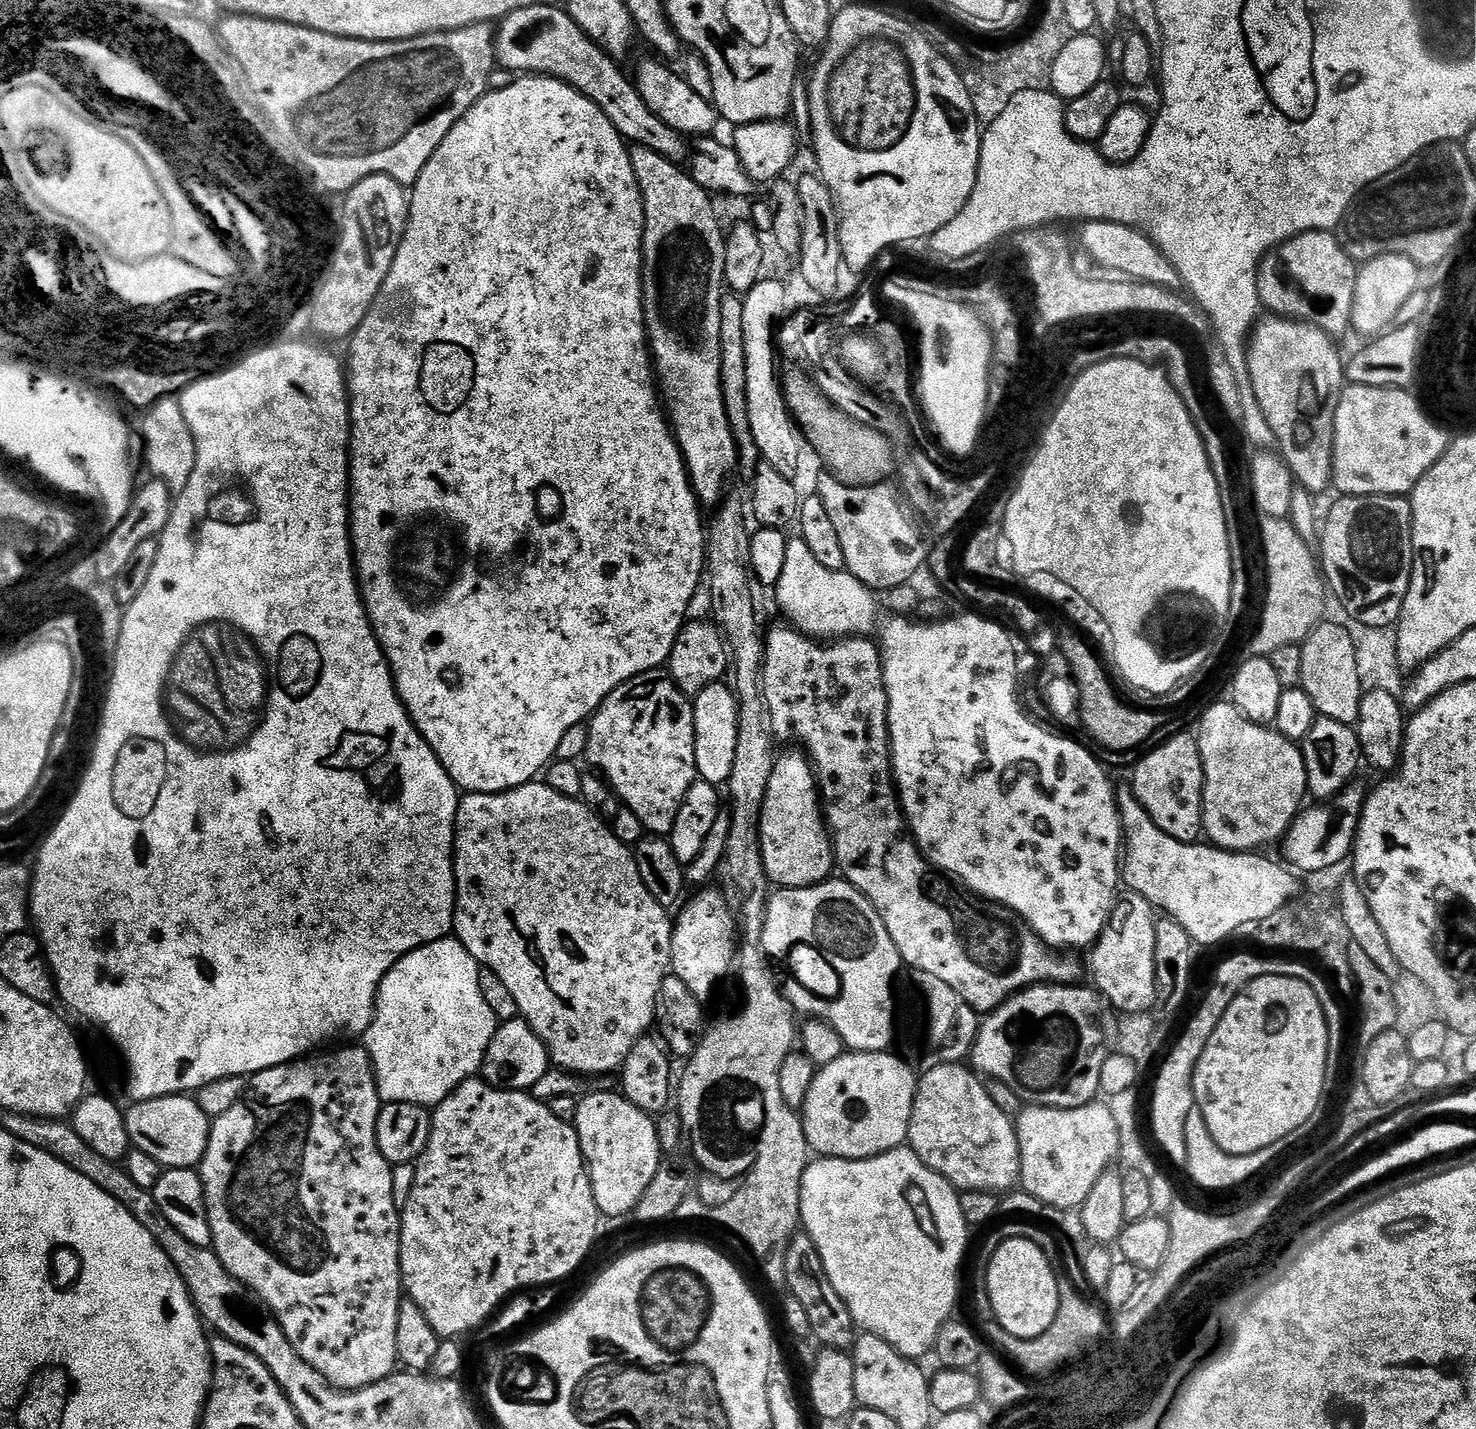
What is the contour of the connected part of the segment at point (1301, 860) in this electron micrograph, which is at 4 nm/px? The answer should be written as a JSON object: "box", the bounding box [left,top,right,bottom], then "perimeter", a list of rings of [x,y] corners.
{"box":[1282,786,1366,872],"perimeter":[[[1347,786],[1341,789],[1327,802],[1317,803],[1317,808],[1305,807],[1293,820],[1282,841],[1285,856],[1283,859],[1293,869],[1301,868],[1304,872],[1328,872],[1351,857],[1366,799],[1365,789],[1354,787]]]}

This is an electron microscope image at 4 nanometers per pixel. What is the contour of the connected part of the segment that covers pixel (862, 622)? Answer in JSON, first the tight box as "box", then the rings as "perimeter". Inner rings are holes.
{"box":[774,538,881,642],"perimeter":[[[801,538],[788,541],[786,566],[782,566],[782,578],[778,578],[774,595],[781,614],[788,619],[785,621],[791,627],[824,642],[833,638],[871,637],[877,631],[878,621],[881,619],[880,608],[876,605],[877,593],[847,570],[822,566]]]}

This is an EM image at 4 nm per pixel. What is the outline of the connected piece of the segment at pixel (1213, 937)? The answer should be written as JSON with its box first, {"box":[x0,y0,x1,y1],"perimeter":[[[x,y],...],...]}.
{"box":[1116,786,1297,945],"perimeter":[[[1124,786],[1116,792],[1116,805],[1120,808],[1120,824],[1124,827],[1124,847],[1122,849],[1122,884],[1127,891],[1142,894],[1165,917],[1176,920],[1178,926],[1189,936],[1193,945],[1220,944],[1236,931],[1247,929],[1249,924],[1260,924],[1262,918],[1278,914],[1293,900],[1297,899],[1296,880],[1283,863],[1275,864],[1264,854],[1256,852],[1225,852],[1223,848],[1208,842],[1187,844],[1170,838],[1146,814],[1131,787]]]}

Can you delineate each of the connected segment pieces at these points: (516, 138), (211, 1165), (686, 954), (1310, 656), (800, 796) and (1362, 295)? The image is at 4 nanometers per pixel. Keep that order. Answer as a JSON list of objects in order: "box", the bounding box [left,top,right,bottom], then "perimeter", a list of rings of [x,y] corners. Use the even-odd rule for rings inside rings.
[{"box":[346,75,706,794],"perimeter":[[[521,75],[521,76],[520,76],[520,77],[519,77],[519,78],[516,78],[516,79],[513,79],[513,80],[516,80],[516,81],[514,81],[514,82],[513,82],[513,84],[508,84],[508,85],[506,85],[506,86],[505,86],[505,88],[500,88],[500,89],[498,89],[498,90],[497,90],[497,92],[495,92],[495,90],[489,90],[489,91],[487,91],[487,92],[485,92],[485,93],[484,93],[484,95],[483,95],[483,96],[481,96],[481,98],[480,98],[480,101],[478,101],[478,102],[477,102],[477,104],[475,104],[475,106],[474,106],[474,107],[472,107],[472,109],[471,109],[471,110],[469,110],[469,112],[468,112],[468,113],[466,113],[466,115],[464,115],[464,116],[463,116],[463,117],[462,117],[462,119],[460,119],[460,120],[459,120],[459,121],[458,121],[458,123],[456,123],[456,124],[455,124],[455,125],[454,125],[454,126],[453,126],[453,128],[452,128],[452,129],[451,129],[451,130],[450,130],[450,134],[446,134],[446,138],[442,138],[442,142],[441,142],[441,143],[440,143],[440,145],[439,145],[439,146],[438,146],[438,150],[434,150],[434,154],[433,154],[433,155],[432,155],[432,157],[431,157],[431,158],[430,158],[430,162],[426,162],[426,166],[425,166],[425,167],[424,167],[424,169],[423,169],[423,170],[422,170],[422,174],[421,174],[421,175],[420,175],[420,177],[418,177],[418,178],[417,178],[417,179],[416,179],[416,183],[415,183],[415,184],[413,184],[413,185],[411,185],[411,188],[410,188],[410,203],[409,203],[409,206],[408,206],[408,220],[407,220],[407,224],[406,224],[406,226],[405,226],[405,228],[404,228],[404,236],[403,236],[403,237],[402,237],[402,238],[401,238],[401,240],[400,240],[400,243],[399,243],[399,244],[398,244],[398,246],[397,246],[397,253],[396,253],[396,254],[394,254],[394,262],[393,262],[393,265],[392,265],[392,266],[390,266],[390,272],[389,272],[389,274],[388,274],[388,275],[386,275],[386,278],[385,278],[385,281],[384,281],[384,282],[382,282],[382,286],[381,286],[381,290],[380,290],[380,291],[378,291],[378,294],[377,294],[377,297],[376,297],[376,298],[374,298],[374,302],[373,302],[373,305],[372,305],[372,306],[370,306],[370,310],[369,310],[369,312],[368,312],[368,313],[367,313],[367,314],[366,314],[366,316],[365,316],[365,320],[364,320],[364,321],[363,321],[363,322],[362,322],[362,324],[361,324],[361,325],[360,325],[360,326],[358,326],[358,328],[357,328],[357,330],[356,330],[356,332],[355,332],[355,333],[353,333],[353,335],[352,335],[352,336],[351,336],[351,337],[350,337],[350,343],[349,343],[349,344],[348,344],[348,345],[350,345],[350,344],[352,344],[352,345],[350,345],[350,346],[349,346],[349,348],[348,348],[348,356],[349,356],[349,360],[346,360],[346,383],[347,383],[347,386],[348,386],[348,422],[349,422],[349,425],[350,425],[350,451],[349,451],[349,454],[348,454],[348,470],[349,470],[349,473],[348,473],[348,482],[349,482],[349,485],[350,485],[350,531],[351,531],[351,534],[352,534],[352,554],[353,554],[353,557],[354,557],[354,559],[355,559],[355,561],[356,561],[356,578],[357,578],[357,580],[359,580],[359,581],[360,581],[360,595],[361,595],[361,596],[363,596],[363,598],[364,598],[364,609],[365,609],[365,610],[366,610],[366,611],[368,611],[368,621],[370,621],[370,622],[371,622],[371,624],[372,624],[372,629],[374,629],[374,630],[375,630],[375,632],[376,632],[376,637],[377,637],[377,638],[378,638],[378,642],[379,642],[379,643],[380,643],[380,648],[381,648],[381,650],[382,650],[382,651],[384,651],[384,657],[385,657],[385,658],[386,658],[386,659],[388,659],[388,668],[389,668],[389,670],[391,670],[391,672],[392,672],[392,681],[393,681],[393,682],[395,682],[395,683],[396,683],[396,693],[397,693],[397,694],[398,694],[398,695],[399,695],[399,696],[400,696],[400,700],[401,700],[401,702],[403,702],[403,703],[404,703],[404,709],[406,709],[406,710],[407,710],[407,712],[408,712],[408,717],[410,717],[410,719],[412,719],[412,722],[413,722],[413,724],[415,724],[415,725],[416,725],[416,728],[417,728],[417,730],[419,730],[419,732],[420,732],[420,733],[421,733],[421,734],[422,734],[422,738],[423,738],[423,739],[424,739],[424,741],[425,741],[425,742],[427,742],[427,744],[428,744],[428,745],[430,745],[430,747],[432,747],[432,749],[433,749],[433,750],[434,750],[434,754],[435,754],[435,755],[436,755],[436,756],[437,756],[437,758],[438,758],[438,759],[440,759],[440,761],[441,761],[441,762],[442,762],[442,766],[443,766],[443,767],[444,767],[444,769],[445,769],[445,770],[446,770],[446,774],[450,774],[450,778],[451,778],[451,779],[452,779],[452,781],[453,781],[453,782],[455,782],[455,784],[456,784],[456,786],[457,786],[457,789],[460,789],[460,790],[463,790],[463,791],[464,791],[464,792],[465,792],[465,793],[468,793],[468,794],[471,794],[471,793],[473,793],[473,792],[491,792],[491,793],[493,793],[493,792],[508,792],[508,791],[510,791],[510,789],[511,789],[511,788],[521,788],[521,787],[522,787],[522,785],[524,785],[524,784],[531,784],[531,783],[533,783],[533,781],[535,781],[535,780],[536,780],[536,779],[537,779],[537,777],[539,777],[539,776],[536,776],[536,775],[538,775],[538,774],[539,774],[539,772],[540,772],[540,775],[541,775],[541,773],[543,773],[543,772],[544,772],[544,771],[545,771],[545,769],[547,769],[547,767],[548,767],[548,765],[549,765],[549,764],[551,764],[551,763],[552,763],[552,761],[553,761],[553,759],[554,759],[554,757],[555,757],[555,755],[556,755],[556,751],[557,751],[557,750],[558,750],[558,742],[562,742],[562,738],[563,738],[563,737],[564,737],[564,735],[566,735],[566,730],[570,730],[570,726],[578,726],[578,725],[579,725],[579,724],[583,724],[583,723],[585,723],[585,721],[587,721],[587,720],[588,720],[588,719],[589,719],[589,717],[591,717],[591,715],[592,715],[592,713],[593,713],[593,712],[595,712],[595,711],[596,711],[596,709],[597,709],[597,708],[599,708],[599,707],[600,707],[600,703],[602,703],[602,701],[604,701],[604,700],[605,700],[605,698],[607,698],[607,696],[608,696],[608,695],[610,695],[610,693],[612,693],[612,691],[614,691],[614,690],[615,690],[615,689],[616,689],[616,688],[617,688],[617,687],[618,687],[618,685],[620,685],[620,684],[624,684],[624,683],[625,683],[625,682],[627,682],[627,680],[632,680],[632,679],[633,679],[633,678],[634,678],[634,677],[635,677],[635,676],[640,676],[640,675],[641,675],[641,674],[642,674],[642,673],[643,673],[643,672],[650,672],[650,671],[653,671],[653,670],[656,670],[656,669],[659,669],[659,668],[660,668],[660,667],[661,667],[661,666],[664,666],[664,665],[667,665],[667,662],[668,662],[668,655],[669,655],[669,654],[670,654],[670,653],[672,653],[672,647],[673,647],[673,646],[674,646],[674,642],[675,642],[675,641],[676,641],[676,639],[677,639],[677,638],[678,638],[678,634],[679,634],[679,633],[680,633],[680,629],[681,629],[681,628],[683,628],[683,627],[684,627],[684,625],[685,625],[685,623],[686,623],[686,621],[687,621],[687,620],[688,620],[688,619],[689,619],[689,616],[690,616],[690,613],[688,613],[688,607],[690,607],[690,606],[691,606],[691,604],[692,604],[692,599],[694,599],[694,598],[695,598],[695,596],[696,596],[696,591],[698,591],[698,590],[699,590],[699,588],[702,588],[702,577],[703,577],[703,576],[704,576],[704,575],[705,575],[705,572],[706,572],[706,524],[705,524],[705,521],[704,521],[704,524],[703,524],[703,522],[702,522],[702,521],[700,521],[700,510],[702,510],[702,508],[701,508],[701,505],[700,505],[700,504],[699,504],[699,503],[698,503],[698,499],[697,499],[697,497],[696,497],[696,495],[695,495],[695,493],[694,493],[694,492],[693,492],[693,486],[692,486],[692,483],[691,483],[691,481],[690,481],[690,480],[689,480],[689,477],[688,477],[688,470],[687,470],[687,468],[686,468],[686,465],[684,465],[684,460],[683,460],[683,458],[682,458],[682,456],[681,456],[681,455],[680,455],[680,449],[679,449],[679,447],[678,447],[678,446],[677,446],[677,445],[676,445],[676,440],[675,440],[675,439],[674,439],[674,437],[673,437],[673,432],[672,432],[672,430],[671,430],[671,427],[670,427],[670,425],[669,425],[669,422],[668,422],[668,420],[667,420],[667,419],[666,419],[666,417],[665,417],[665,413],[664,413],[664,412],[663,412],[663,411],[662,411],[662,408],[661,408],[661,405],[660,405],[660,404],[659,404],[659,403],[658,403],[658,392],[657,392],[657,389],[656,389],[656,388],[655,388],[655,387],[654,387],[654,365],[653,365],[653,363],[652,363],[652,357],[651,357],[651,355],[650,355],[650,349],[649,349],[649,346],[648,346],[648,334],[647,334],[647,332],[645,332],[645,330],[644,330],[644,295],[643,295],[643,294],[642,294],[642,273],[643,273],[643,270],[644,270],[644,253],[643,253],[643,251],[642,251],[642,245],[643,245],[643,242],[644,242],[644,203],[643,203],[643,202],[642,202],[642,194],[641,194],[641,193],[640,193],[640,187],[639,187],[639,186],[638,186],[638,178],[634,178],[634,166],[633,166],[633,165],[632,165],[632,153],[631,153],[631,151],[630,151],[630,148],[629,148],[629,145],[628,145],[628,144],[627,144],[627,143],[626,143],[626,141],[625,141],[625,139],[624,139],[624,138],[623,138],[623,137],[621,137],[621,136],[620,136],[620,134],[619,134],[619,132],[618,132],[618,130],[616,130],[616,129],[615,129],[615,128],[614,128],[614,126],[613,126],[613,125],[612,125],[612,124],[611,124],[611,122],[610,122],[610,119],[609,119],[609,118],[608,118],[608,117],[607,117],[607,116],[606,116],[606,114],[604,114],[604,113],[603,113],[603,112],[602,112],[602,110],[600,110],[600,109],[599,109],[599,107],[598,107],[598,106],[596,106],[596,105],[595,105],[595,104],[594,104],[594,102],[592,102],[592,101],[591,101],[591,100],[590,100],[590,98],[586,98],[586,97],[584,97],[584,96],[583,96],[583,94],[582,94],[582,93],[579,93],[579,92],[578,92],[578,90],[576,90],[576,89],[574,89],[574,88],[571,88],[571,87],[570,87],[570,86],[569,86],[569,85],[568,85],[568,84],[564,84],[564,83],[563,83],[563,82],[562,82],[562,81],[560,81],[560,80],[556,80],[556,79],[555,79],[555,77],[553,77],[553,76],[544,76],[544,75]],[[442,516],[448,516],[448,518],[452,518],[452,520],[454,520],[454,522],[456,522],[456,524],[458,524],[458,526],[460,526],[460,532],[450,532],[450,534],[452,534],[452,536],[454,536],[454,540],[456,540],[456,538],[458,538],[458,540],[460,540],[460,536],[464,536],[464,534],[466,534],[466,532],[468,532],[468,546],[470,546],[470,558],[468,558],[468,556],[466,556],[466,558],[464,558],[464,560],[462,560],[462,564],[464,564],[464,570],[462,570],[462,576],[460,576],[460,578],[458,578],[458,582],[456,582],[456,584],[454,584],[454,588],[452,588],[452,590],[450,590],[450,594],[448,594],[448,596],[446,596],[446,598],[444,598],[444,600],[442,600],[442,604],[440,604],[440,606],[436,606],[436,608],[428,608],[428,610],[424,610],[424,612],[420,612],[420,610],[414,610],[414,608],[412,608],[412,606],[406,606],[406,602],[404,602],[404,600],[400,600],[400,594],[398,594],[398,590],[396,590],[396,588],[394,588],[394,586],[386,586],[386,582],[384,582],[384,576],[386,576],[386,572],[390,572],[390,570],[388,570],[388,566],[390,566],[390,568],[402,568],[402,566],[398,566],[398,564],[396,564],[396,560],[394,560],[394,554],[396,554],[396,552],[406,552],[406,544],[410,544],[410,542],[412,542],[412,538],[414,538],[414,536],[416,536],[416,534],[418,534],[418,530],[420,530],[420,528],[422,528],[422,526],[426,526],[426,530],[430,530],[430,528],[432,528],[432,530],[434,530],[434,534],[432,534],[432,536],[434,536],[434,540],[440,540],[440,532],[438,532],[438,526],[440,526],[440,530],[442,530],[442,534],[444,534],[444,522],[442,522]]]},{"box":[198,1046,402,1392],"perimeter":[[[356,1046],[356,1048],[344,1048],[341,1052],[328,1052],[325,1056],[320,1055],[312,1054],[291,1064],[283,1064],[277,1068],[262,1070],[251,1077],[247,1081],[248,1089],[245,1090],[244,1097],[237,1104],[230,1105],[220,1117],[215,1117],[212,1120],[212,1129],[210,1130],[210,1138],[206,1146],[206,1154],[200,1159],[198,1171],[202,1178],[204,1197],[206,1198],[206,1206],[208,1207],[210,1230],[212,1231],[212,1248],[218,1254],[222,1266],[226,1266],[226,1270],[230,1270],[230,1274],[235,1278],[237,1284],[243,1286],[247,1291],[249,1288],[272,1311],[269,1312],[271,1319],[280,1325],[280,1329],[282,1329],[290,1342],[290,1346],[294,1348],[298,1354],[298,1358],[302,1358],[302,1362],[306,1362],[312,1366],[333,1388],[340,1388],[343,1392],[353,1392],[362,1386],[370,1386],[374,1382],[382,1382],[387,1376],[393,1375],[397,1371],[395,1368],[398,1368],[396,1334],[398,1332],[398,1310],[400,1309],[400,1301],[402,1299],[402,1281],[400,1278],[401,1209],[398,1207],[398,1200],[396,1204],[396,1184],[392,1181],[393,1165],[389,1164],[386,1158],[382,1158],[382,1154],[376,1145],[376,1123],[378,1122],[378,1114],[382,1107],[382,1101],[376,1089],[376,1076],[372,1073],[372,1059],[368,1057],[368,1053],[360,1046]]]},{"box":[671,890,738,1002],"perimeter":[[[700,890],[696,897],[679,909],[680,917],[675,917],[672,926],[672,966],[671,975],[682,980],[686,989],[701,1002],[728,980],[727,971],[738,956],[738,920],[728,909],[720,892]]]},{"box":[1299,622,1366,725],"perimeter":[[[1322,622],[1304,639],[1301,648],[1301,678],[1299,687],[1310,694],[1317,713],[1326,719],[1333,719],[1355,725],[1358,710],[1366,689],[1358,678],[1358,658],[1354,658],[1354,642],[1347,627],[1342,623]]]},{"box":[759,752,835,888],"perimeter":[[[789,752],[777,757],[770,774],[760,814],[759,844],[767,879],[775,887],[811,888],[833,875],[835,856],[813,766],[803,753]]]},{"box":[1351,255,1420,340],"perimeter":[[[1380,255],[1367,259],[1356,273],[1351,329],[1368,340],[1386,332],[1397,321],[1400,308],[1409,296],[1420,288],[1420,275],[1419,265],[1404,255]]]}]

